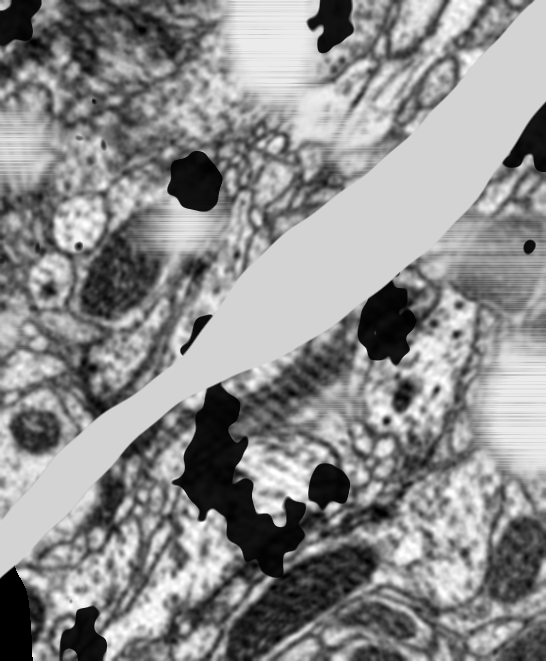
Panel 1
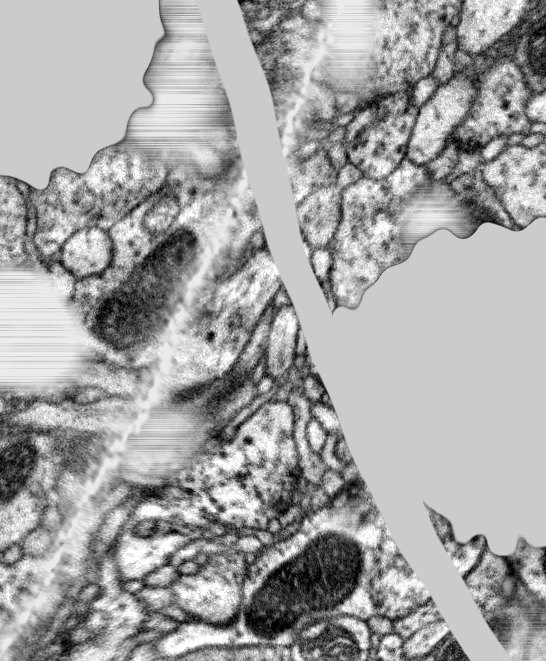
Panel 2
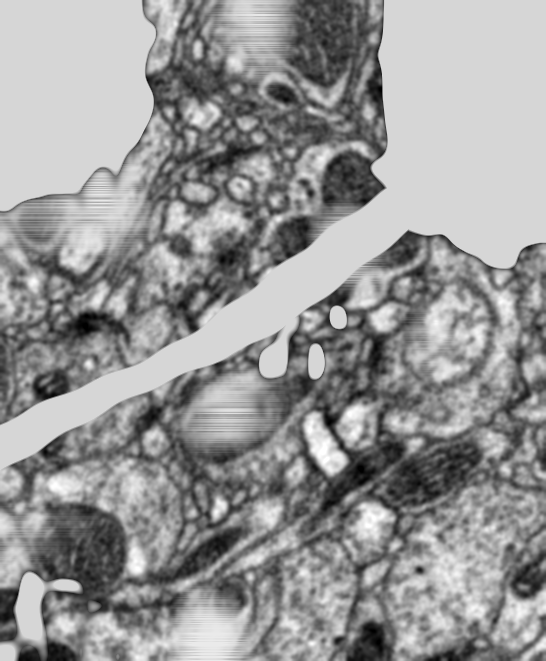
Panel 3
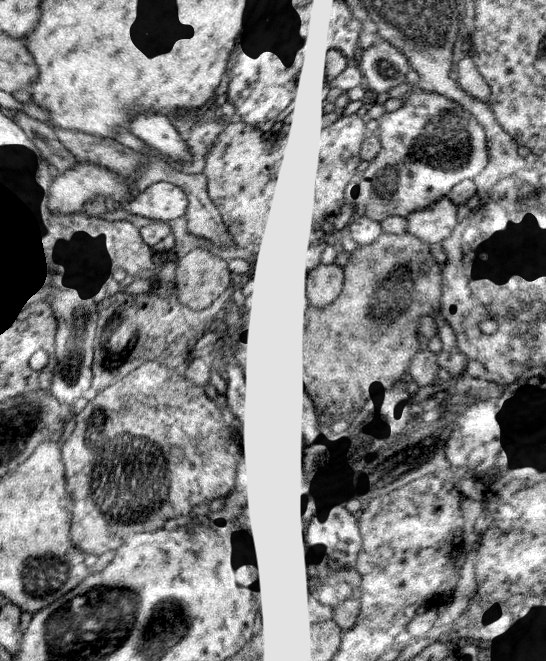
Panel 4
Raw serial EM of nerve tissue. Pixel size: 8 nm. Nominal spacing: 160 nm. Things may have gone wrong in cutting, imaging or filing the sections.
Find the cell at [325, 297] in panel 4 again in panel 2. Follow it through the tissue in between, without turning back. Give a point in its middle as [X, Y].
[317, 215]

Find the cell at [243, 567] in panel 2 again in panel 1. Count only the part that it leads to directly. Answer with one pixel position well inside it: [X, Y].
[199, 645]

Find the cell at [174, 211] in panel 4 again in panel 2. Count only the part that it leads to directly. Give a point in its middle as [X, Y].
[86, 253]

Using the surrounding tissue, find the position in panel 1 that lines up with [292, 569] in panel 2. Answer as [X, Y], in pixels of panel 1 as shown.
[298, 566]

